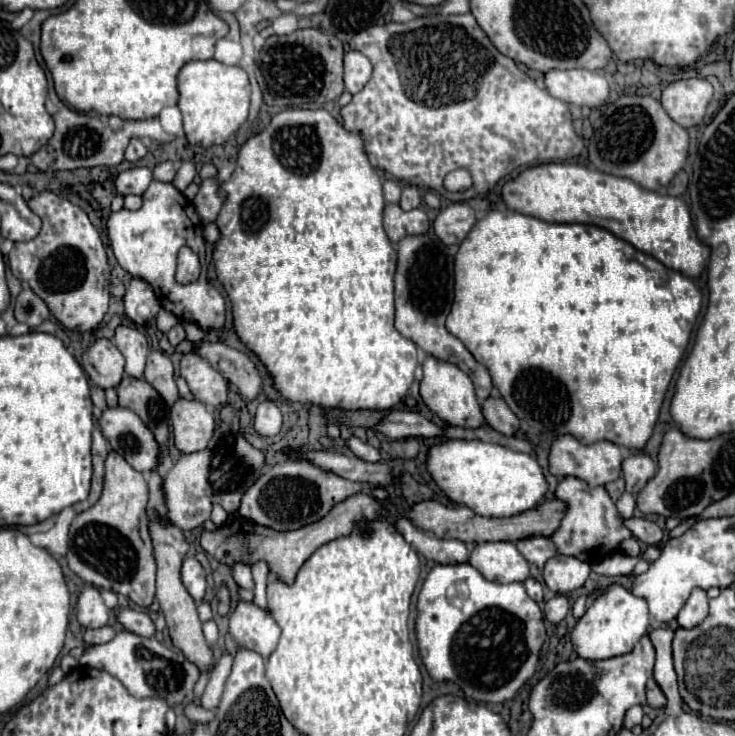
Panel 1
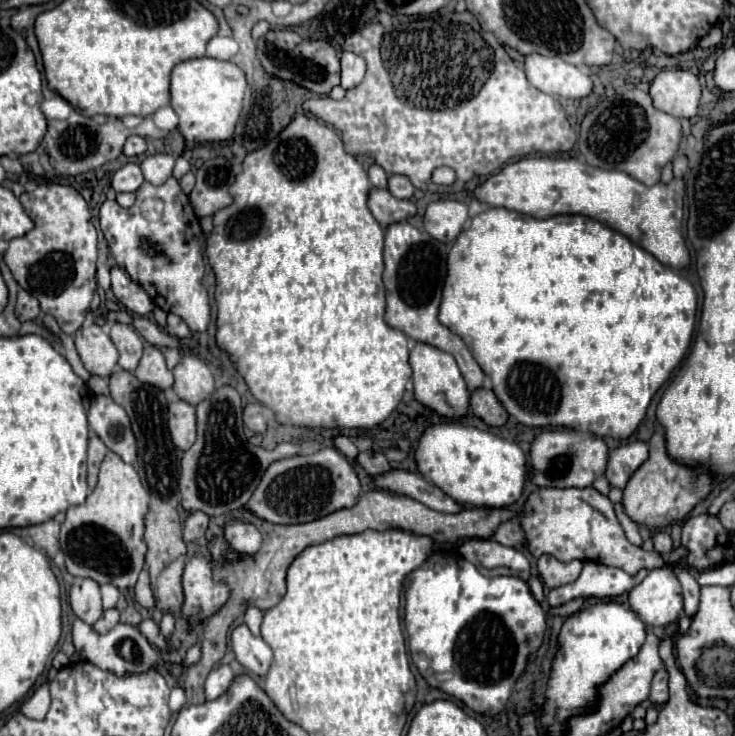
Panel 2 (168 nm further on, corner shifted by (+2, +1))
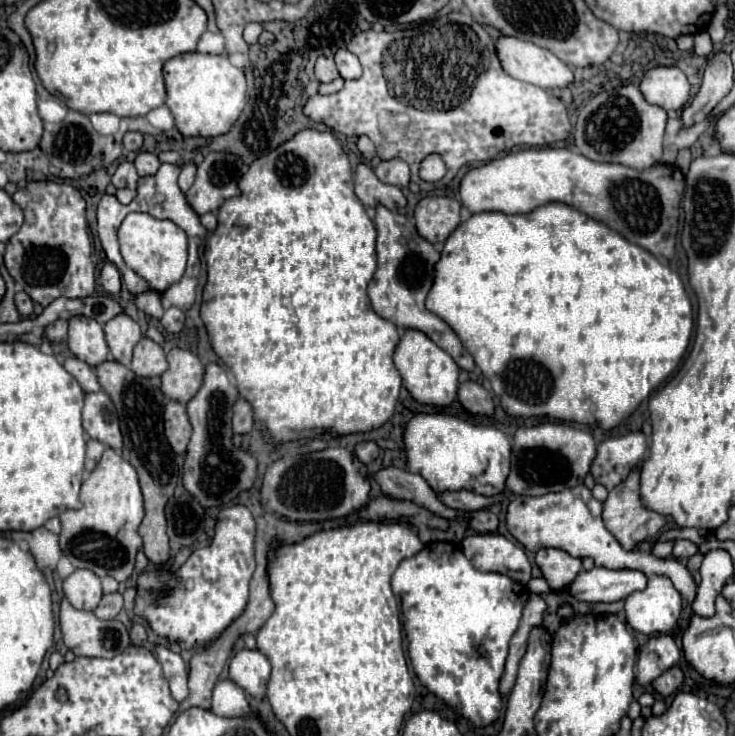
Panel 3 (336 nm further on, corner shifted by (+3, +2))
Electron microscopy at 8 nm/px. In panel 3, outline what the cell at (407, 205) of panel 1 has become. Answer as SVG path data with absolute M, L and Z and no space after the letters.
M392 159L392 161L382 161L376 169L376 177L382 183L406 189L410 183L410 169L402 159Z

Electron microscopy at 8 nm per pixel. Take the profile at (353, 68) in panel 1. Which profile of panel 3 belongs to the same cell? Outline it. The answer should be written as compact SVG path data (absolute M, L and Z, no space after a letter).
M340 49L336 53L336 65L342 75L342 79L358 79L362 75L362 65L354 53L348 49Z

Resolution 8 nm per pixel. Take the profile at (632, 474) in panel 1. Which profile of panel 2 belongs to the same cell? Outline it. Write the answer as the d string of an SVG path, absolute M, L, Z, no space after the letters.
M641 440L627 442L609 452L605 478L615 488L625 488L631 474L647 460L647 444Z

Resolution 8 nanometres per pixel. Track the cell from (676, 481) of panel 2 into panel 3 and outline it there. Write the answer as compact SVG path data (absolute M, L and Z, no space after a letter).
M632 469L630 477L626 477L626 481L622 481L622 485L618 485L610 491L608 499L604 501L602 517L604 517L608 531L620 541L620 545L624 549L634 549L636 543L640 543L648 537L654 537L664 525L668 525L672 521L672 517L660 515L644 505L644 501L640 497L640 469Z

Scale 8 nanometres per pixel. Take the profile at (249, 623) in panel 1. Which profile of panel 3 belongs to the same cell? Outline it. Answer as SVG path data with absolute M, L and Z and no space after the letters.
M240 649L230 661L230 679L254 697L264 697L270 677L270 661L258 649Z

